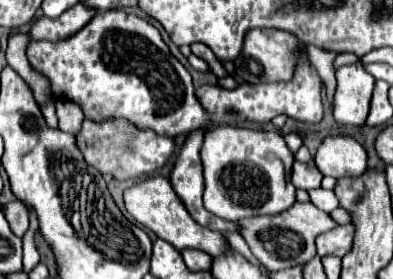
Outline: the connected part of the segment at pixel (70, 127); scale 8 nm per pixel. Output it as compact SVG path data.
M56 102L56 112L58 112L58 128L68 134L80 132L80 124L84 120L84 114L78 106L72 102Z

